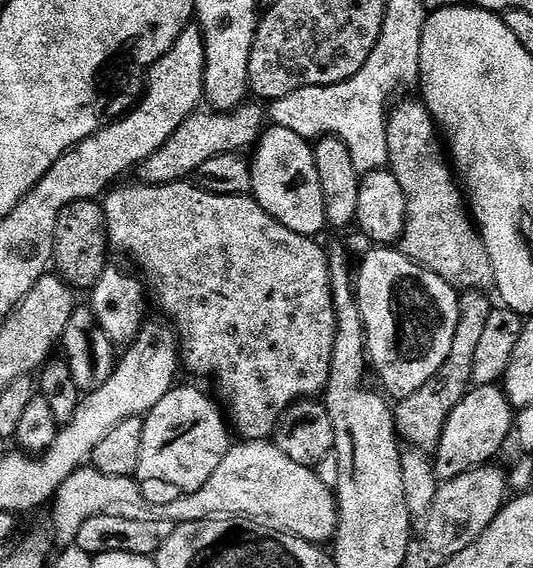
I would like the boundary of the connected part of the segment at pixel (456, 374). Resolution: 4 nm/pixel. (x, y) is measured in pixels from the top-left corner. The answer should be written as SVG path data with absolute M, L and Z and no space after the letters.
M471 290L460 295L461 315L459 316L459 328L455 332L455 344L451 346L451 356L411 396L400 399L395 406L398 435L410 447L432 451L439 444L443 436L443 430L451 412L455 412L455 406L459 400L463 400L465 393L473 386L473 369L475 368L475 352L479 352L479 340L483 340L483 328L487 328L487 316L491 309L490 295L480 290Z

